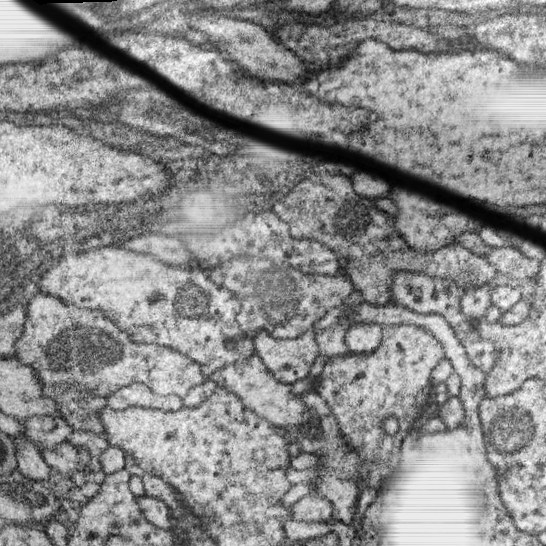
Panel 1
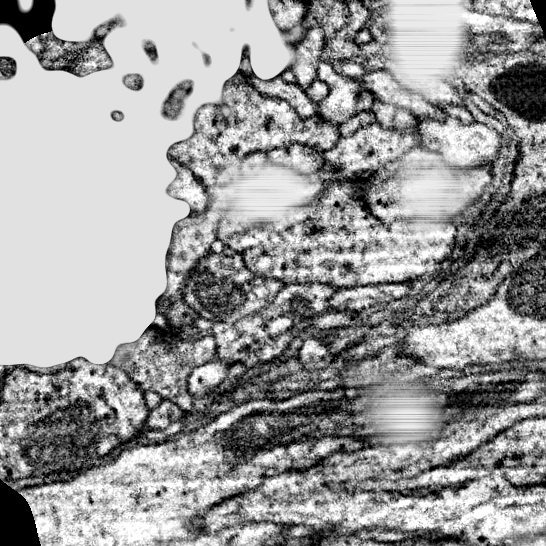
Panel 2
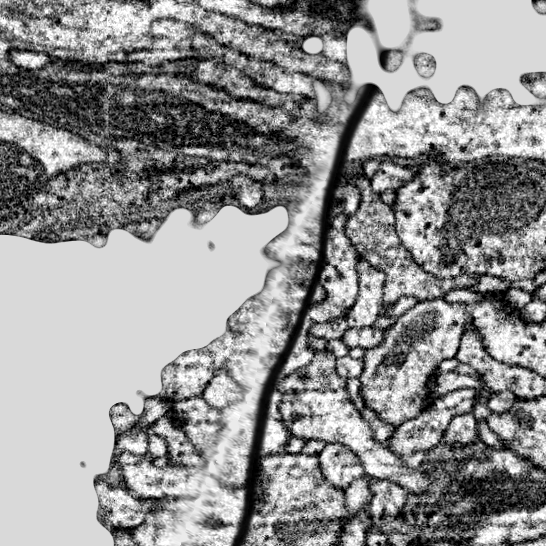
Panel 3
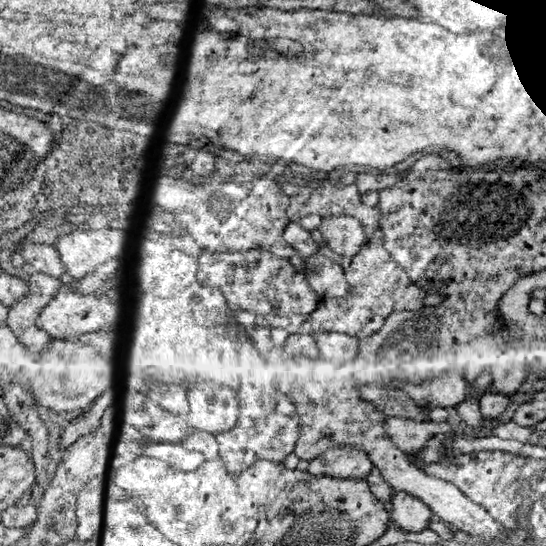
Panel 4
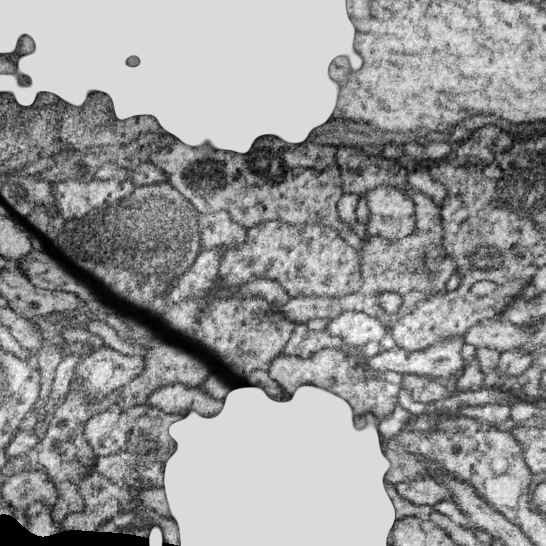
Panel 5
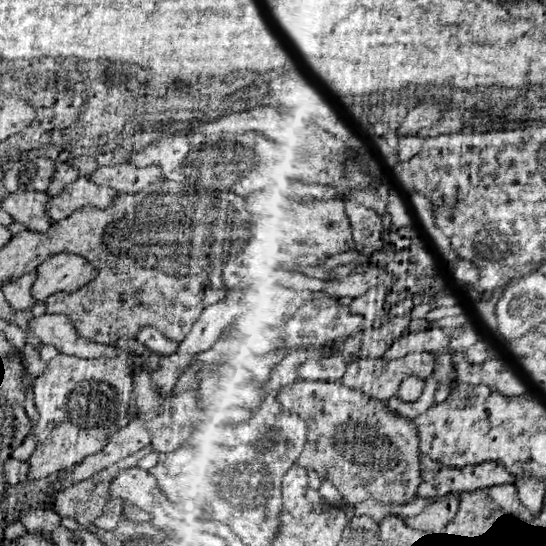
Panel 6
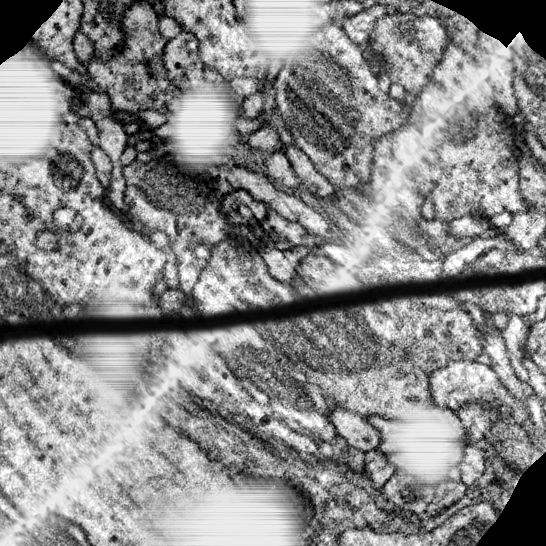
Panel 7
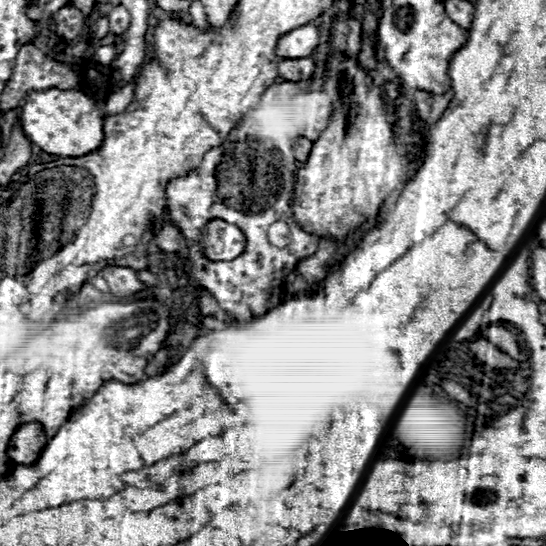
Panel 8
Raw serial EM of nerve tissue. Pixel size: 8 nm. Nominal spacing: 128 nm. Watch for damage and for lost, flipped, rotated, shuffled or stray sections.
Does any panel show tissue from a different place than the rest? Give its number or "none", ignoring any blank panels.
8

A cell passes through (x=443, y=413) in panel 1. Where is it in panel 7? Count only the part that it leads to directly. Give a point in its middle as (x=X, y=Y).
(x=83, y=49)

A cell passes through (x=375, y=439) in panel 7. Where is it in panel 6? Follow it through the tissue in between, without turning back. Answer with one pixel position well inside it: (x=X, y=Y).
(x=124, y=179)

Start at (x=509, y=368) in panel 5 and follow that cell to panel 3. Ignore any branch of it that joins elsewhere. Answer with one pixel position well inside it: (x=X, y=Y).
(x=421, y=434)

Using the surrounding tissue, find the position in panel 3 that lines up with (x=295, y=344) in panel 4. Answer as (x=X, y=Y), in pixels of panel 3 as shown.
(x=321, y=335)

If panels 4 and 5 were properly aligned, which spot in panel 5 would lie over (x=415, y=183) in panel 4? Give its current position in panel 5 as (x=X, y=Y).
(x=459, y=158)

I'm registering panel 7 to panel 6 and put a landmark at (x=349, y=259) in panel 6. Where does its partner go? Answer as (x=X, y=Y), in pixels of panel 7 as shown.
(x=227, y=250)

